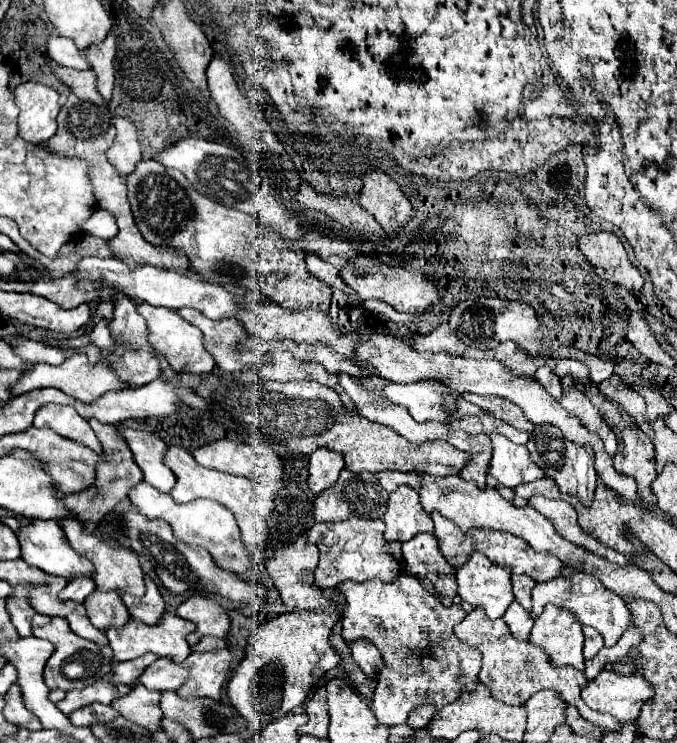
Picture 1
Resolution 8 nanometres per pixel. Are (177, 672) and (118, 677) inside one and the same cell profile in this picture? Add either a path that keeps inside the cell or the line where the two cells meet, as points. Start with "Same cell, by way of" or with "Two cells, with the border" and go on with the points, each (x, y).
Two cells, with the border (136, 684), (137, 679), (141, 678), (143, 671), (151, 663), (154, 663), (156, 658)

